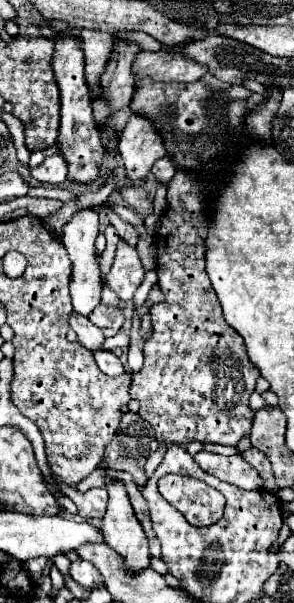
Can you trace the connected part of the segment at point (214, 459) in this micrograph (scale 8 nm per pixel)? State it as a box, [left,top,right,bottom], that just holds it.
[194,451,262,489]

